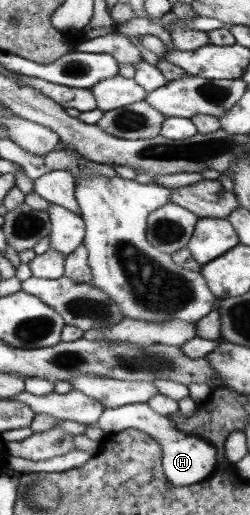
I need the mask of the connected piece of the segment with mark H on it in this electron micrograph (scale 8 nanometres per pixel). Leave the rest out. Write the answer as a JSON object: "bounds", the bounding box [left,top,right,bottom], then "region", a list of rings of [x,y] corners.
{"bounds":[96,403,215,488],"region":[[[132,403],[118,408],[104,409],[96,426],[106,434],[126,429],[136,429],[149,434],[158,441],[161,448],[161,470],[172,488],[197,484],[215,469],[215,450],[206,441],[184,434],[173,426],[166,416],[154,412],[146,403]]]}

